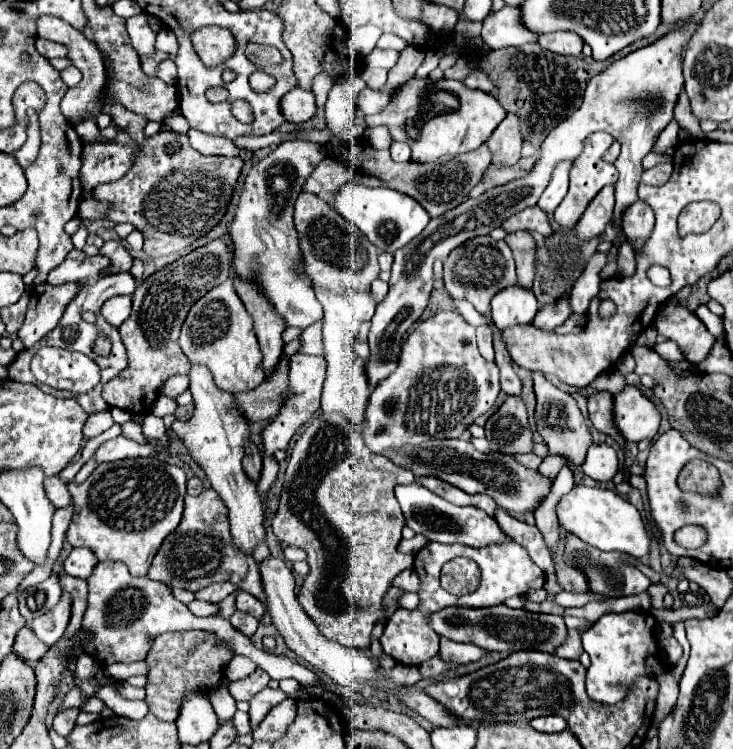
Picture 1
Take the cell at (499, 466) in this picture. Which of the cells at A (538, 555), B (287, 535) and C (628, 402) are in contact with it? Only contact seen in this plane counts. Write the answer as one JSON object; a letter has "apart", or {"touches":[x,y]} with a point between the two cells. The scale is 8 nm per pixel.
{"A":{"touches":[507,510]},"B":{"touches":[400,465]},"C":"apart"}

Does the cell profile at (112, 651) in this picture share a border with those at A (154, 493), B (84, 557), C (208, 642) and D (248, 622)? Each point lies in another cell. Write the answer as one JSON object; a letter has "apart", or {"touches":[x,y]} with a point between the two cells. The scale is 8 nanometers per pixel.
{"A":{"touches":[125,565]},"B":{"touches":[93,569]},"C":{"touches":[191,630]},"D":{"touches":[237,630]}}

